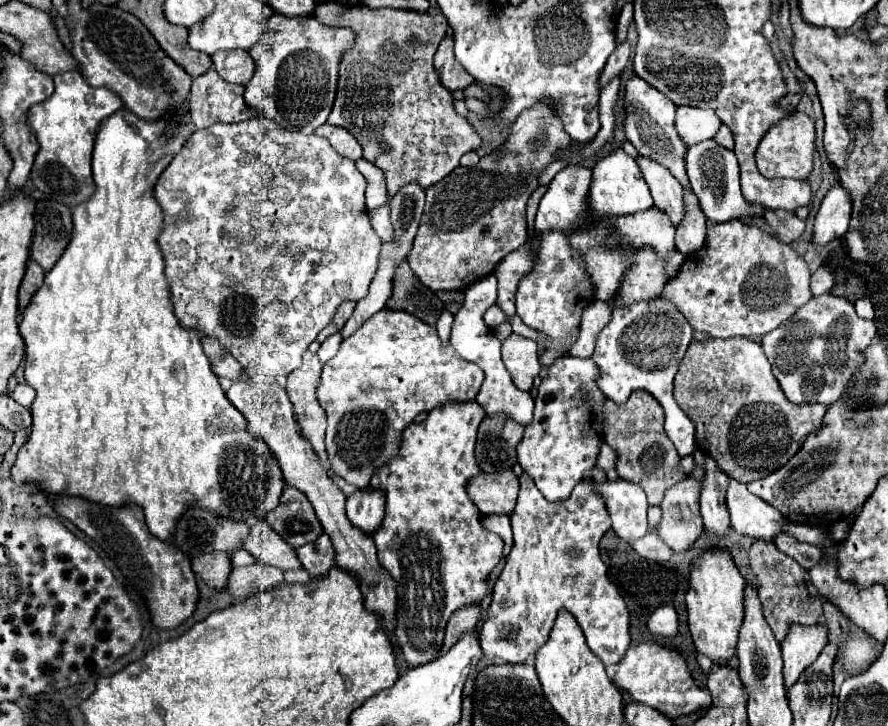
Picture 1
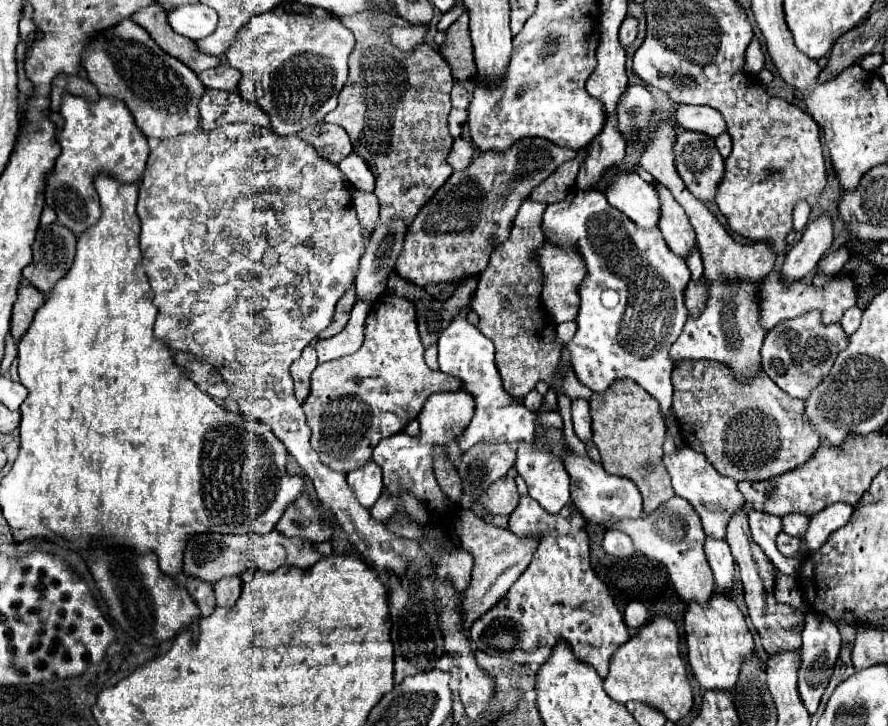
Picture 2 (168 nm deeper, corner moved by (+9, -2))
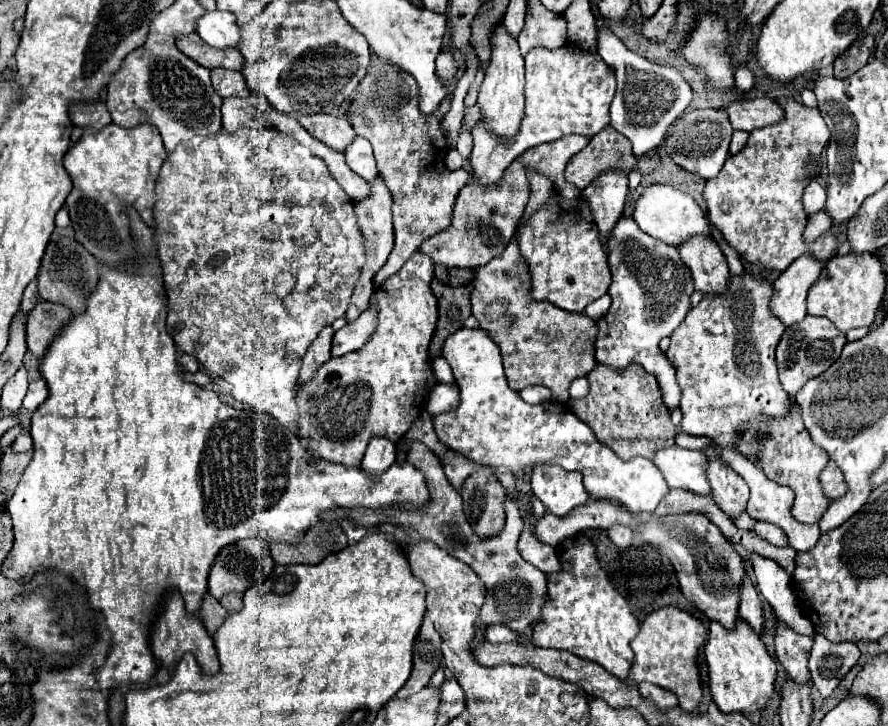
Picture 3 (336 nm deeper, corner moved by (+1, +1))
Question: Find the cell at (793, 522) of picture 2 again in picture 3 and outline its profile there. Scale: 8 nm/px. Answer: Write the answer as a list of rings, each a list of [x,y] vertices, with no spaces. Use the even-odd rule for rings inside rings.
[[[791,402],[791,410],[779,418],[769,418],[769,416],[757,416],[747,422],[747,430],[741,432],[737,444],[737,452],[743,454],[745,458],[753,460],[769,480],[785,484],[797,492],[797,502],[793,502],[793,518],[797,522],[819,522],[823,512],[829,506],[829,500],[823,496],[821,486],[819,486],[819,474],[825,468],[825,462],[829,456],[825,450],[813,444],[809,432],[803,426],[801,420],[801,408],[797,402]]]

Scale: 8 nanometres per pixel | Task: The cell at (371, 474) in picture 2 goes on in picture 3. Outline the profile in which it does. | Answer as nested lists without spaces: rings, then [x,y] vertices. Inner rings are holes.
[[[373,438],[373,442],[369,442],[367,452],[363,456],[361,470],[367,476],[379,478],[385,474],[385,470],[389,470],[389,466],[395,464],[395,458],[397,458],[395,454],[397,454],[397,448],[393,442],[385,438]]]

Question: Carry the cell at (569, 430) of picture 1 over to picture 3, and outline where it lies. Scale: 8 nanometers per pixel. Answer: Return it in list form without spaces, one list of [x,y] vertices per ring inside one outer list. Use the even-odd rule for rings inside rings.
[[[537,464],[531,472],[531,488],[533,494],[545,504],[547,512],[555,516],[565,516],[589,498],[583,488],[581,474],[567,472],[561,466]]]

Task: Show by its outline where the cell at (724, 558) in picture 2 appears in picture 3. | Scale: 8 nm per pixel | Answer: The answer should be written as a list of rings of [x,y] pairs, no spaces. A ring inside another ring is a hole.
[[[745,574],[745,578],[743,578],[743,582],[741,582],[739,594],[741,594],[741,600],[739,600],[739,616],[741,616],[743,620],[747,620],[757,634],[761,634],[761,630],[763,630],[761,598],[759,598],[757,590],[753,588],[753,584],[751,584],[751,580],[749,580],[747,574]]]

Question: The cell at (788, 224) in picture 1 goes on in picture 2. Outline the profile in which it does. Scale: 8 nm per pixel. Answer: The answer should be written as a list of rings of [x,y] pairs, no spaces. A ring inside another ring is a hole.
[[[661,121],[655,129],[651,147],[641,157],[641,167],[647,173],[651,173],[659,183],[663,183],[673,193],[673,197],[683,205],[683,209],[697,233],[697,245],[699,245],[699,251],[703,257],[709,289],[707,289],[707,303],[705,303],[703,311],[697,317],[689,315],[689,319],[683,327],[683,333],[669,349],[669,357],[675,363],[685,361],[685,359],[719,361],[719,363],[727,365],[729,369],[733,369],[733,373],[735,373],[735,377],[739,377],[739,381],[749,383],[761,371],[761,353],[759,351],[769,333],[765,327],[759,325],[759,315],[761,315],[759,287],[773,269],[775,253],[771,251],[771,247],[767,243],[753,243],[753,245],[745,245],[745,247],[737,245],[731,239],[731,235],[725,231],[725,227],[719,225],[719,221],[713,217],[713,213],[701,201],[697,201],[689,193],[689,189],[685,189],[685,185],[673,165],[671,149],[673,149],[677,133],[679,131],[675,131],[669,121]]]

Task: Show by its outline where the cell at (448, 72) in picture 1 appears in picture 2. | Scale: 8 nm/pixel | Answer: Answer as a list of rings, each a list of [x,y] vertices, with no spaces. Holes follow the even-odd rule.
[[[463,13],[447,29],[447,41],[439,51],[445,57],[445,61],[451,65],[455,81],[465,81],[475,75],[475,59],[473,59],[473,47],[469,39],[469,15],[467,13]]]

